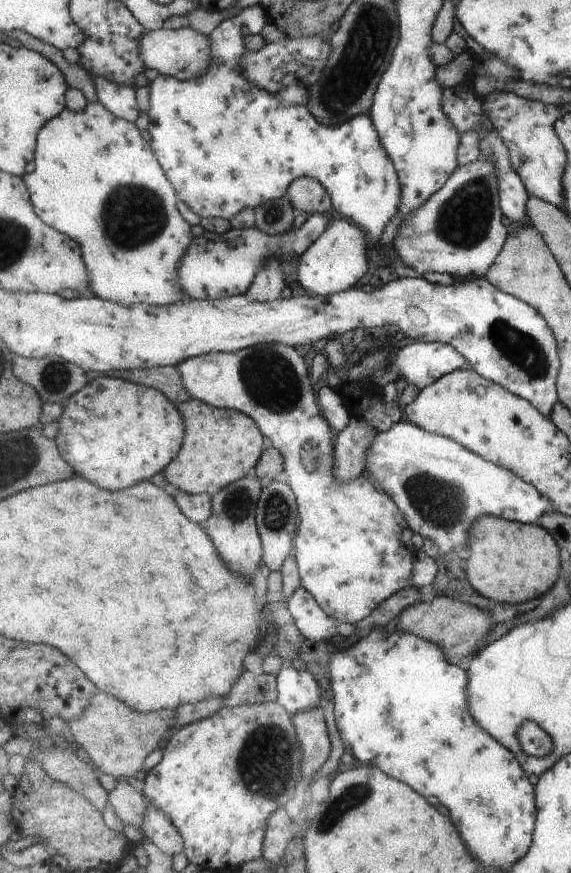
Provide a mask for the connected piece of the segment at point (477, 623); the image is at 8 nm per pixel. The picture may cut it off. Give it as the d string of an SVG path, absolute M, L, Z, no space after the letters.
M437 597L433 602L418 603L413 607L407 608L401 614L398 630L406 631L407 633L433 642L443 650L451 663L455 665L466 665L470 659L478 654L475 650L483 643L483 638L497 626L498 623L493 623L483 610L480 610L477 606L469 605L450 597Z

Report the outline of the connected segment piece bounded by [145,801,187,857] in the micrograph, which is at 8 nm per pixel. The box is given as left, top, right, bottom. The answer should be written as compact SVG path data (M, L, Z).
M149 801L149 811L145 822L145 831L148 837L154 841L163 853L171 857L176 854L186 854L187 844L180 831L164 811L152 805Z

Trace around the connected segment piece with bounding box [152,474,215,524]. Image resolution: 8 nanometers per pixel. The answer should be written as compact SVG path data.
M158 474L156 478L152 478L152 482L164 486L167 491L172 490L172 494L176 494L176 500L180 502L180 508L182 508L194 522L202 524L214 516L214 496L210 493L203 495L186 494L185 492L178 490L178 488L173 484L170 484L170 482L166 482L164 474Z

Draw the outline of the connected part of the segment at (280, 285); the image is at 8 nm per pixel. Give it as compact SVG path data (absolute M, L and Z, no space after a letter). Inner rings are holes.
M279 258L273 259L259 272L258 278L246 296L254 302L272 302L282 299L282 294L287 286L287 278L281 261Z

